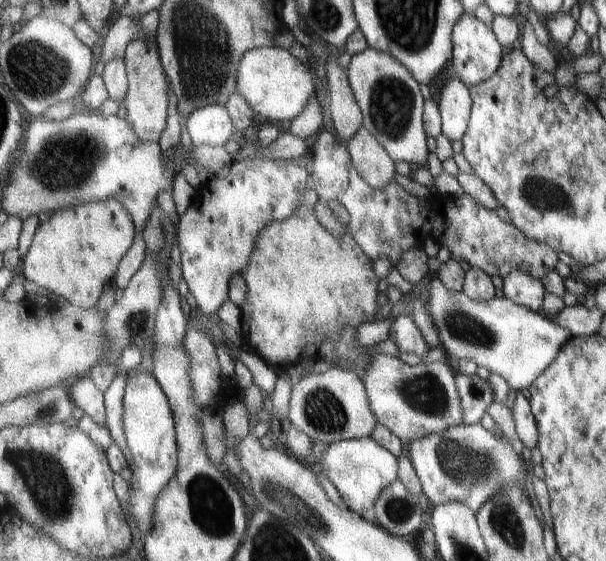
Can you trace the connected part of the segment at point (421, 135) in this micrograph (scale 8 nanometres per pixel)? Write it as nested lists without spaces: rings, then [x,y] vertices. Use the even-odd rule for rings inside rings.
[[[367,48],[355,54],[346,70],[364,115],[364,126],[386,147],[396,161],[407,162],[411,169],[426,167],[429,157],[424,105],[419,80],[390,53]]]

